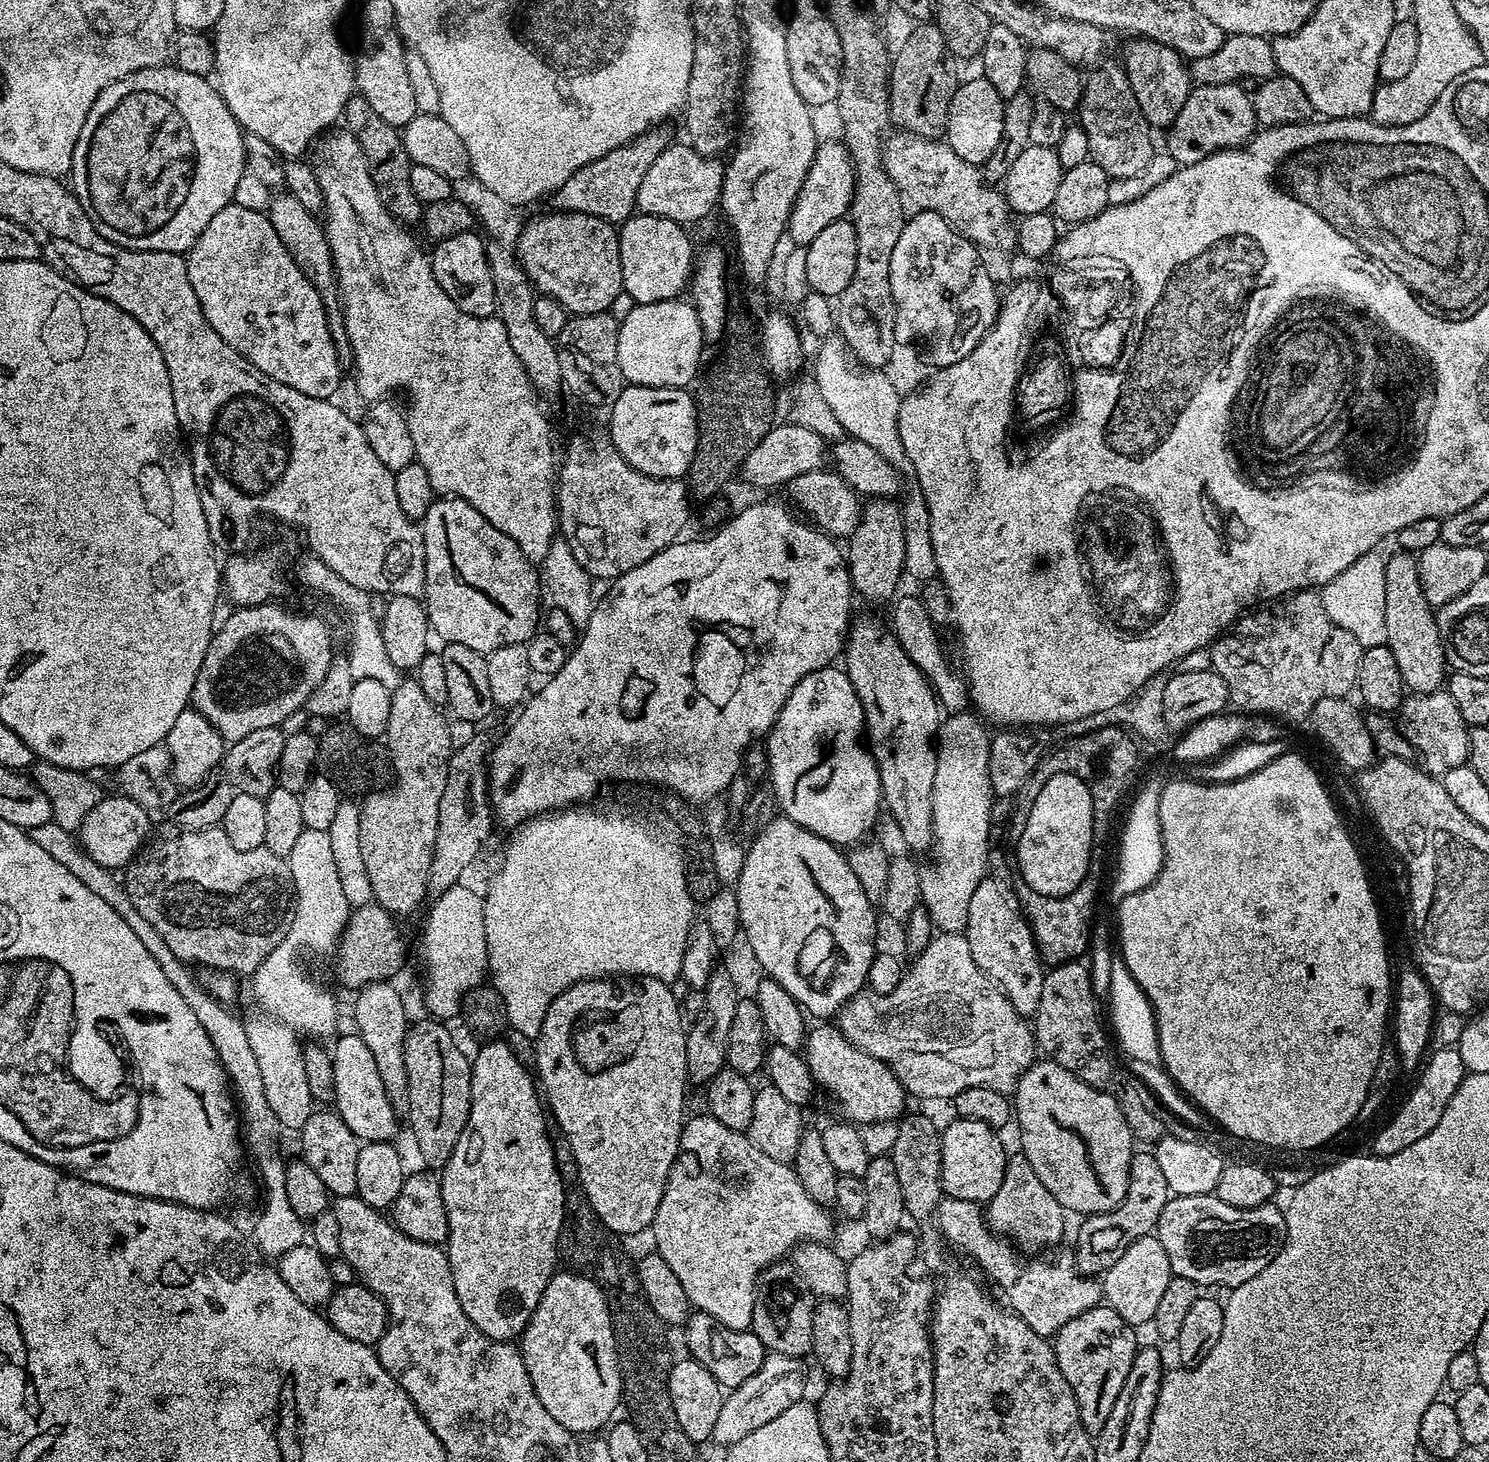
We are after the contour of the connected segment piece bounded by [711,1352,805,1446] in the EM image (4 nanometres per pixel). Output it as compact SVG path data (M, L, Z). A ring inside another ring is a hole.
M768 1352L758 1374L746 1378L746 1382L742 1382L725 1395L722 1410L718 1413L718 1422L714 1422L711 1443L731 1446L742 1442L746 1434L754 1434L758 1426L766 1426L766 1422L778 1418L782 1410L788 1410L790 1406L801 1403L805 1399L804 1363L799 1356Z

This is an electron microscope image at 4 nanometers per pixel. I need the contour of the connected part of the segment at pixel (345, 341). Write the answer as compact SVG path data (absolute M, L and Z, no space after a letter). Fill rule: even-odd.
M286 190L277 191L273 195L272 200L268 203L266 215L268 221L274 226L274 234L278 234L278 238L282 238L282 246L286 246L286 250L290 250L290 258L294 258L298 270L302 270L302 274L306 274L306 278L310 278L314 290L318 290L328 315L330 334L336 347L340 367L344 370L351 369L353 367L352 347L350 338L346 334L344 310L340 306L340 293L336 291L336 271L321 217L315 212L306 210L306 206L302 206L302 202L298 202L298 198L294 198L294 194L290 194Z

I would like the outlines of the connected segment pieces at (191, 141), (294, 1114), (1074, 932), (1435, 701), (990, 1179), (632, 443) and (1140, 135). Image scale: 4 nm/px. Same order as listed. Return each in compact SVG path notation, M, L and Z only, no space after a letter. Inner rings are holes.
M175 66L143 68L106 86L94 106L90 106L72 155L70 187L102 238L132 252L184 254L192 249L202 230L210 226L210 218L232 203L234 186L238 186L238 178L246 171L245 135L219 91L205 77ZM120 116L128 116L128 120L124 120L128 136L144 128L144 132L152 132L152 136L184 136L184 140L188 140L188 144L176 144L180 152L172 152L172 156L168 156L168 152L156 152L156 160L164 156L160 168L164 168L176 184L160 184L160 176L144 176L144 180L140 180L136 172L124 176L124 184L120 184L120 172L112 172L112 180L108 180L108 188L104 188L104 136L96 136L96 144L88 144L88 128L96 128L96 124L116 124L116 132L120 132ZM140 192L144 192L144 196L168 192L168 196L172 196L168 212L160 212L160 208L156 208L156 212L136 212L136 208L128 208L128 204L120 204L120 196L140 196Z
M305 828L304 833L298 838L294 850L290 850L287 862L288 868L292 872L294 878L294 886L296 887L296 913L294 914L294 922L290 926L290 930L286 934L286 938L282 942L278 942L278 946L274 946L274 950L266 958L266 962L262 962L262 966L258 966L258 970L251 973L250 980L252 980L252 996L256 999L256 1006L260 1012L256 1012L252 1017L247 1017L246 1020L246 1038L250 1038L250 1046L254 1050L254 1058L258 1062L258 1071L262 1073L262 1090L266 1090L266 1102L270 1102L270 1110L274 1110L274 1114L278 1118L278 1122L285 1129L292 1128L292 1130L299 1130L306 1122L306 1118L310 1118L310 1114L314 1110L314 1101L310 1094L310 1085L306 1082L306 1074L304 1073L304 1050L302 1047L302 1040L299 1040L296 1035L301 1032L302 1035L308 1036L304 1038L324 1038L320 1036L328 1036L336 1028L336 1000L319 984L316 980L311 980L310 977L304 976L304 968L300 965L300 955L303 952L313 952L316 956L324 956L335 953L339 943L340 937L344 935L344 928L348 925L348 917L350 915L350 907L348 908L348 892L344 889L344 880L340 877L340 868L336 865L336 848L332 845L332 832L323 832L322 830L310 830Z
M1096 854L1096 862L1091 862L1088 866L1086 878L1078 884L1074 891L1064 896L1038 894L1025 884L1017 887L1016 896L1019 898L1020 907L1027 918L1028 925L1031 926L1040 959L1045 965L1056 967L1066 964L1071 960L1079 959L1082 956L1081 953L1087 951L1091 935L1090 923L1095 917L1093 916L1094 902L1105 868L1105 857Z
M1446 690L1407 695L1399 709L1400 728L1409 747L1418 752L1421 767L1428 775L1442 776L1445 772L1468 763L1469 725Z
M953 1119L953 1124L943 1125L940 1134L940 1154L942 1164L940 1166L940 1187L944 1196L969 1200L981 1206L987 1205L988 1201L998 1194L998 1186L1002 1186L1004 1172L1008 1168L1009 1153L1004 1152L1004 1144L999 1140L997 1129L986 1126L984 1122L973 1120Z
M628 384L622 394L618 394L618 402L610 406L610 412L612 417L606 431L618 454L622 454L634 470L659 480L678 480L689 475L699 436L696 401L691 391Z
M1119 63L1103 64L1093 67L1089 71L1093 72L1083 77L1078 123L1086 130L1090 159L1102 166L1108 177L1113 180L1134 178L1140 176L1152 160L1154 132L1138 106L1138 98L1134 98L1127 71Z

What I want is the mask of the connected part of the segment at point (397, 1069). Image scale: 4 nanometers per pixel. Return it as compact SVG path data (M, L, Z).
M388 982L368 984L359 989L356 996L356 1028L355 1031L366 1042L374 1062L378 1066L378 1075L382 1077L382 1086L386 1086L386 1096L390 1098L390 1106L394 1106L397 1117L404 1118L408 1115L408 1079L406 1078L406 1060L404 1058L404 1039L410 1027L410 1019L404 1013L404 1000L392 989Z

